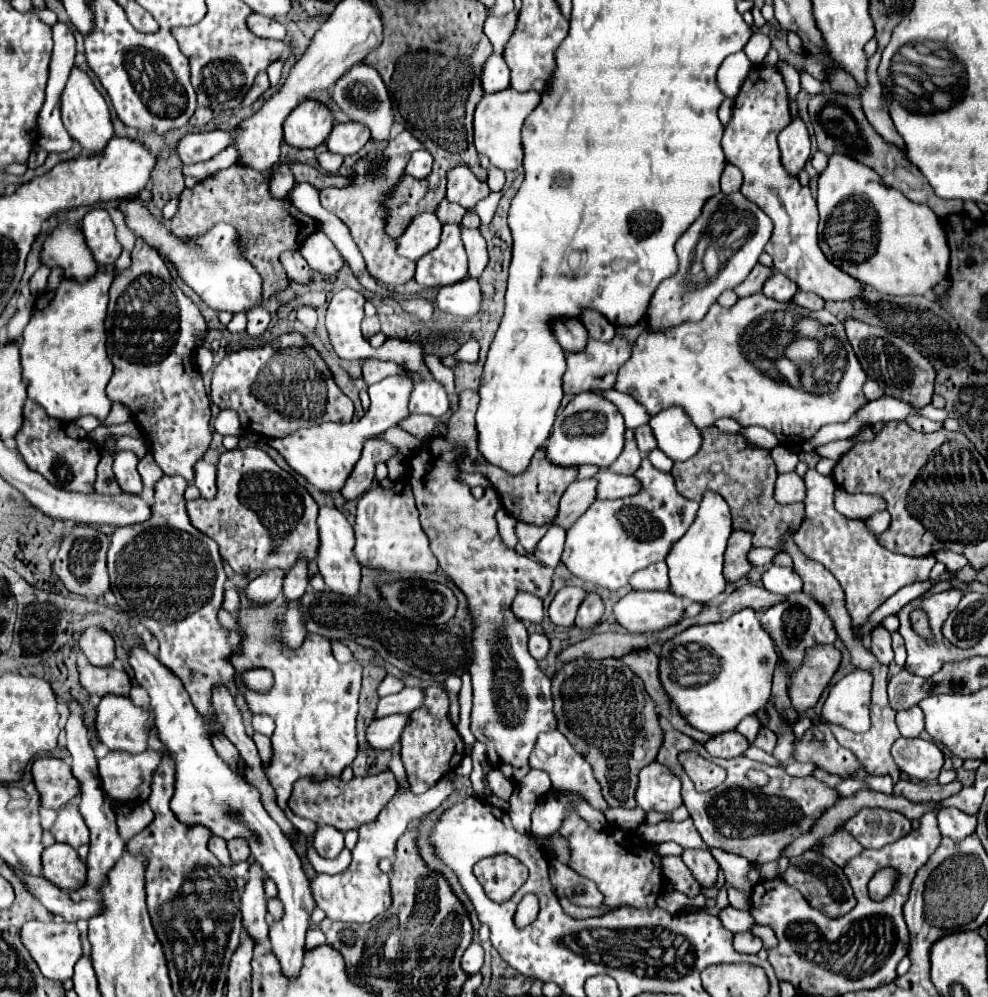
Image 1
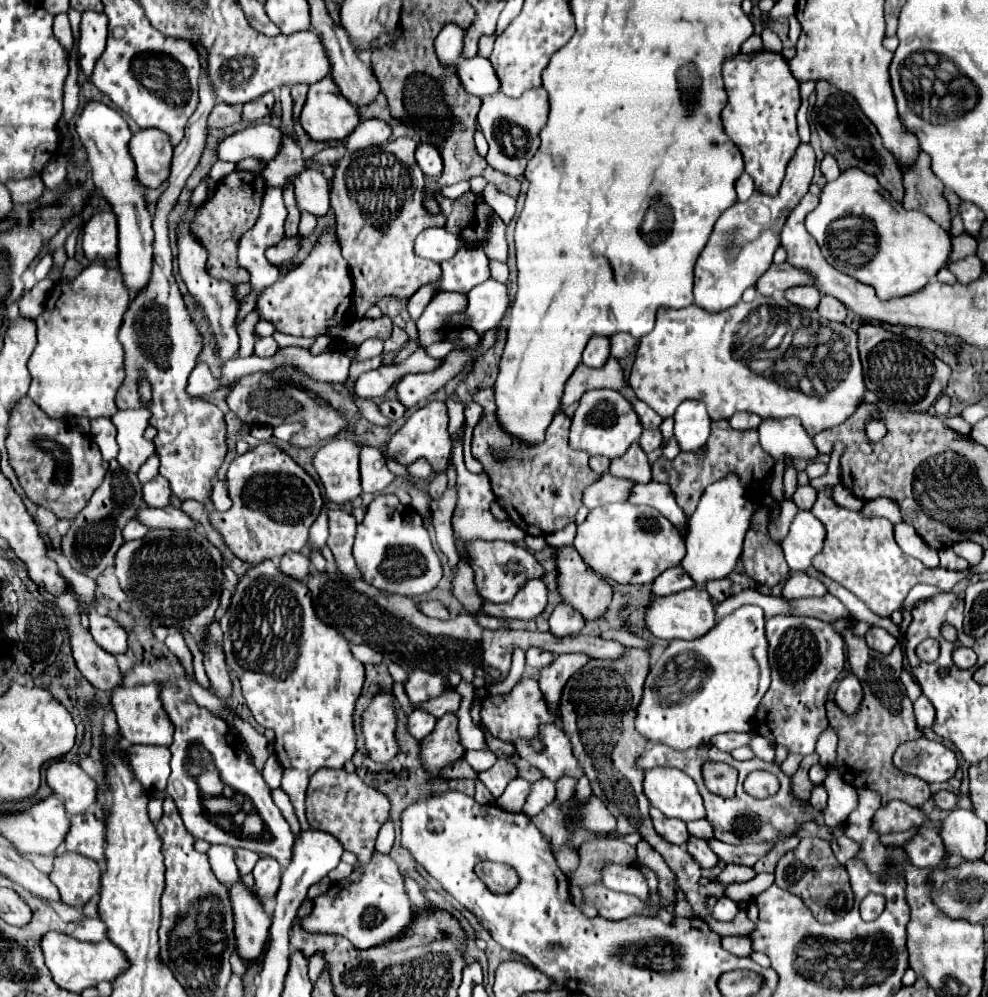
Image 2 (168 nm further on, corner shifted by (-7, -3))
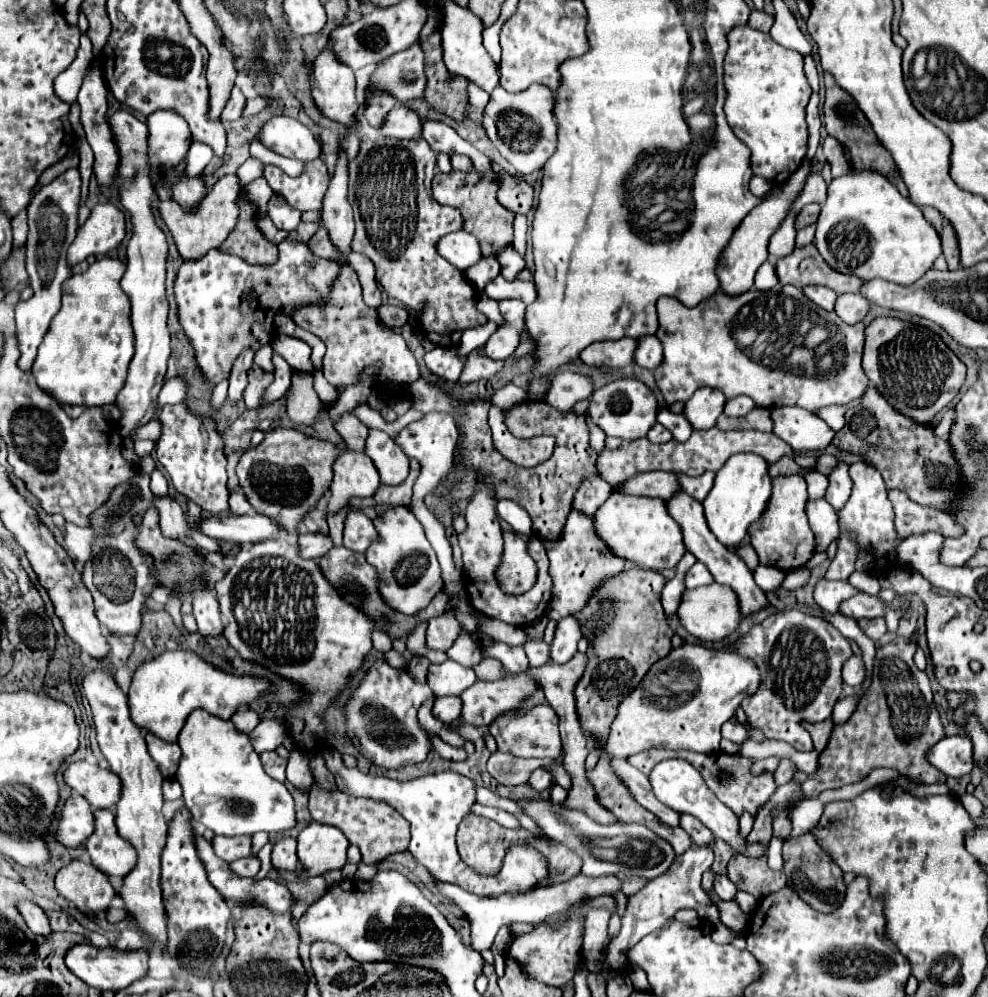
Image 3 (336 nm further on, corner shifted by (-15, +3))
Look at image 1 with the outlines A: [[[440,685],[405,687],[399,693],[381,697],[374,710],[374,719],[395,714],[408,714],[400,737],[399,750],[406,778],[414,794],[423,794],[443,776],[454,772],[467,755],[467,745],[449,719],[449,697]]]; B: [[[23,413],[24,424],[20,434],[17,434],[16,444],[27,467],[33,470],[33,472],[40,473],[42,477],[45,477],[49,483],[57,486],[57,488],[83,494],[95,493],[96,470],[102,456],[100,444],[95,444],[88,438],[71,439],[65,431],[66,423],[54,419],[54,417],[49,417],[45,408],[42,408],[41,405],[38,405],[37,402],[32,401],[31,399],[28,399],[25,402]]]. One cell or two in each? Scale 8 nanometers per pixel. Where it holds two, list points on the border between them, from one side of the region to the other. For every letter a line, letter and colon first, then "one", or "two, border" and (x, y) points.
A: two, border (424, 687), (421, 703), (408, 714)
B: one

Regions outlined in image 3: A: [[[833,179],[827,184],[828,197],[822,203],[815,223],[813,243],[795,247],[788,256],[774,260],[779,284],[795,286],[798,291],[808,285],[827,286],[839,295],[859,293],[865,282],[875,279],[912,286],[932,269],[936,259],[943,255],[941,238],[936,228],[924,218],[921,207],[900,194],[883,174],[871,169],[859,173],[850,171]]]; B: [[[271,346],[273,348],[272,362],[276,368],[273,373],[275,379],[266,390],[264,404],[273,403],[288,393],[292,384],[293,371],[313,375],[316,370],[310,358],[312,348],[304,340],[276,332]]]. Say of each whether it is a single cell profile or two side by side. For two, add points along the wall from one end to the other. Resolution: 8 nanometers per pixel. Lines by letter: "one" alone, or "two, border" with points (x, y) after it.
A: two, border (813, 242), (820, 256), (833, 269), (842, 273), (856, 275), (864, 282)
B: two, border (273, 351), (284, 360), (293, 370)

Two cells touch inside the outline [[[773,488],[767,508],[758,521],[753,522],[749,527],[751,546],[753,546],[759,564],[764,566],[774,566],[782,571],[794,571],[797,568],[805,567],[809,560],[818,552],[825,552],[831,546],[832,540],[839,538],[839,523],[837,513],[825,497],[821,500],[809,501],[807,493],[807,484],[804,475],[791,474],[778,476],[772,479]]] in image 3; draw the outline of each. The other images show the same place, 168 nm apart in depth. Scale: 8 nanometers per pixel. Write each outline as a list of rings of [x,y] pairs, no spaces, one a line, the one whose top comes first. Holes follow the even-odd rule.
[[[791,474],[772,479],[773,488],[767,508],[758,521],[749,527],[751,546],[753,546],[759,564],[774,566],[782,571],[794,571],[805,567],[815,555],[814,534],[808,524],[806,505],[809,501],[804,475]]]
[[[825,497],[821,500],[808,501],[806,505],[808,524],[814,534],[814,553],[825,552],[832,540],[839,538],[837,513]]]

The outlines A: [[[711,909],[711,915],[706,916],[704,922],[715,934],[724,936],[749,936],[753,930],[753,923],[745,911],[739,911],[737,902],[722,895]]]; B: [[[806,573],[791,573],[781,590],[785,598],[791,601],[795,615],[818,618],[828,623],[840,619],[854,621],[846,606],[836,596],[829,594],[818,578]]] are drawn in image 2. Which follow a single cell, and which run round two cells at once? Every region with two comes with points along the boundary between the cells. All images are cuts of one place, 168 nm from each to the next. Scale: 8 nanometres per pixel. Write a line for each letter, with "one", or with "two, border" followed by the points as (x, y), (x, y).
A: two, border (738, 910), (729, 920), (718, 919), (710, 915)
B: two, border (829, 594), (822, 598), (800, 598), (791, 601)

